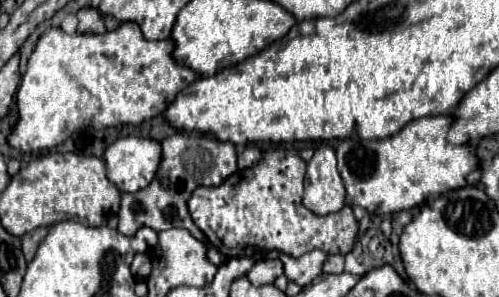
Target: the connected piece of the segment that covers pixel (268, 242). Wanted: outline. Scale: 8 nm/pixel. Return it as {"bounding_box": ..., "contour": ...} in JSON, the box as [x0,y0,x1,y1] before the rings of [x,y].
{"bounding_box":[188,149,358,257],"contour":[[[268,149],[254,169],[242,169],[224,183],[196,187],[188,199],[190,217],[206,235],[212,247],[226,257],[246,257],[256,251],[282,251],[302,257],[308,251],[322,249],[328,255],[346,255],[352,251],[358,221],[350,205],[338,213],[318,217],[302,205],[306,163],[294,149]]]}

